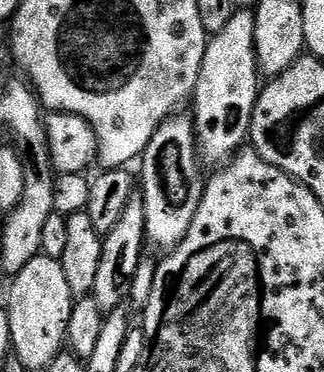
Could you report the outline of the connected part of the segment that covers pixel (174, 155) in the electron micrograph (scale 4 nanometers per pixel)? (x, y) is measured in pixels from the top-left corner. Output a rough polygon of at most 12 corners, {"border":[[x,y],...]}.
{"border":[[192,116],[139,158],[145,239],[171,251],[205,190]]}

